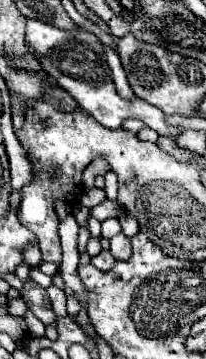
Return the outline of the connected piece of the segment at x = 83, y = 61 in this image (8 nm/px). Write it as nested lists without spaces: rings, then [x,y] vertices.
[[[27,20],[25,40],[27,40],[27,46],[33,50],[33,56],[43,66],[43,70],[63,90],[67,90],[77,100],[77,104],[85,112],[89,112],[99,124],[103,124],[107,128],[119,128],[123,124],[123,120],[127,120],[127,118],[139,118],[149,128],[153,128],[159,136],[177,136],[181,132],[181,128],[167,126],[165,124],[165,114],[161,110],[157,110],[155,106],[145,104],[137,96],[133,100],[125,100],[125,98],[121,98],[115,92],[111,70],[109,70],[109,66],[105,62],[105,54],[103,54],[101,44],[99,44],[99,40],[97,40],[95,34],[85,32],[81,28],[77,32],[73,32],[73,34],[69,34],[65,30],[59,30],[55,26],[43,24],[39,20]]]

